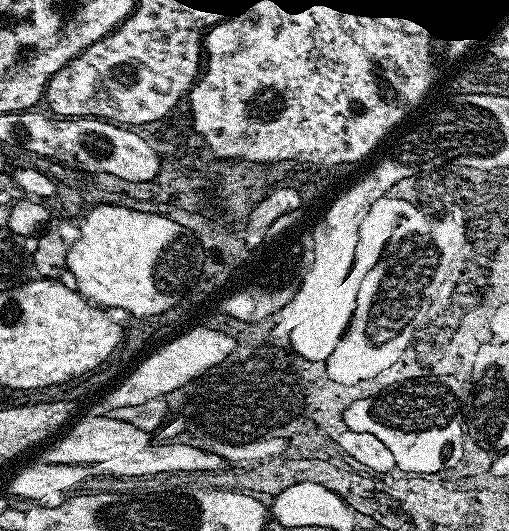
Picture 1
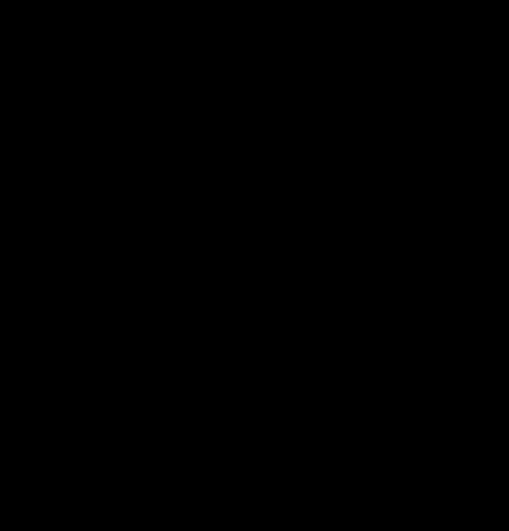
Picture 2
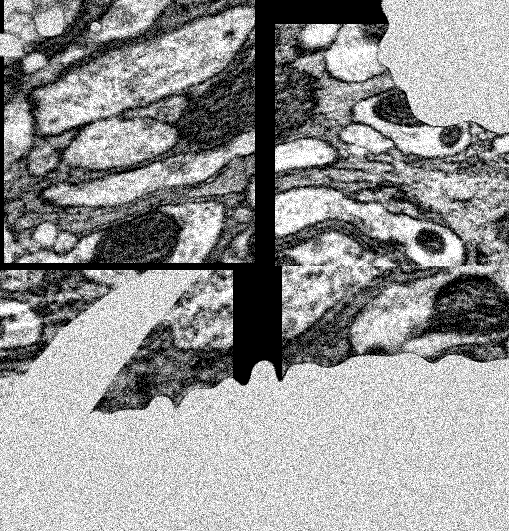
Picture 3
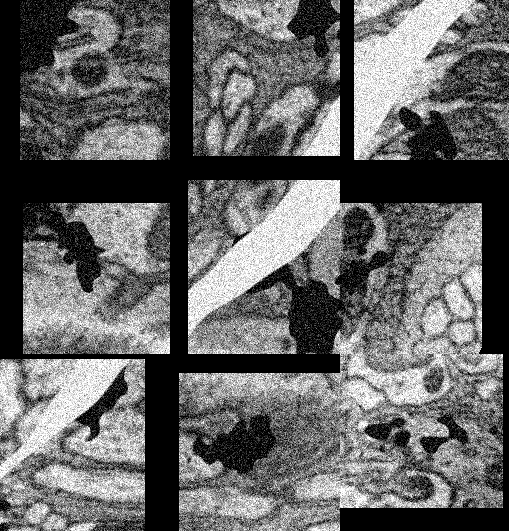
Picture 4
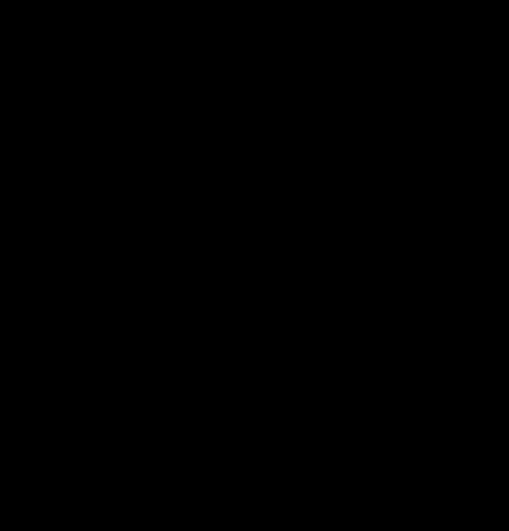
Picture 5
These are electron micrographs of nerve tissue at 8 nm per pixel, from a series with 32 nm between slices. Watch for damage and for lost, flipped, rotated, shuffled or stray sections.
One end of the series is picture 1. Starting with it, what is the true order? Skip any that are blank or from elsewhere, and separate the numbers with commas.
1, 4, 3

